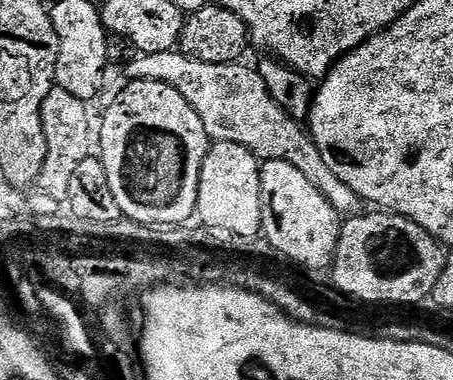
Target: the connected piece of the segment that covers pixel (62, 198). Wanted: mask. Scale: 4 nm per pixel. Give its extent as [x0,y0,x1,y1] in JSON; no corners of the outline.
[37,86,93,204]

